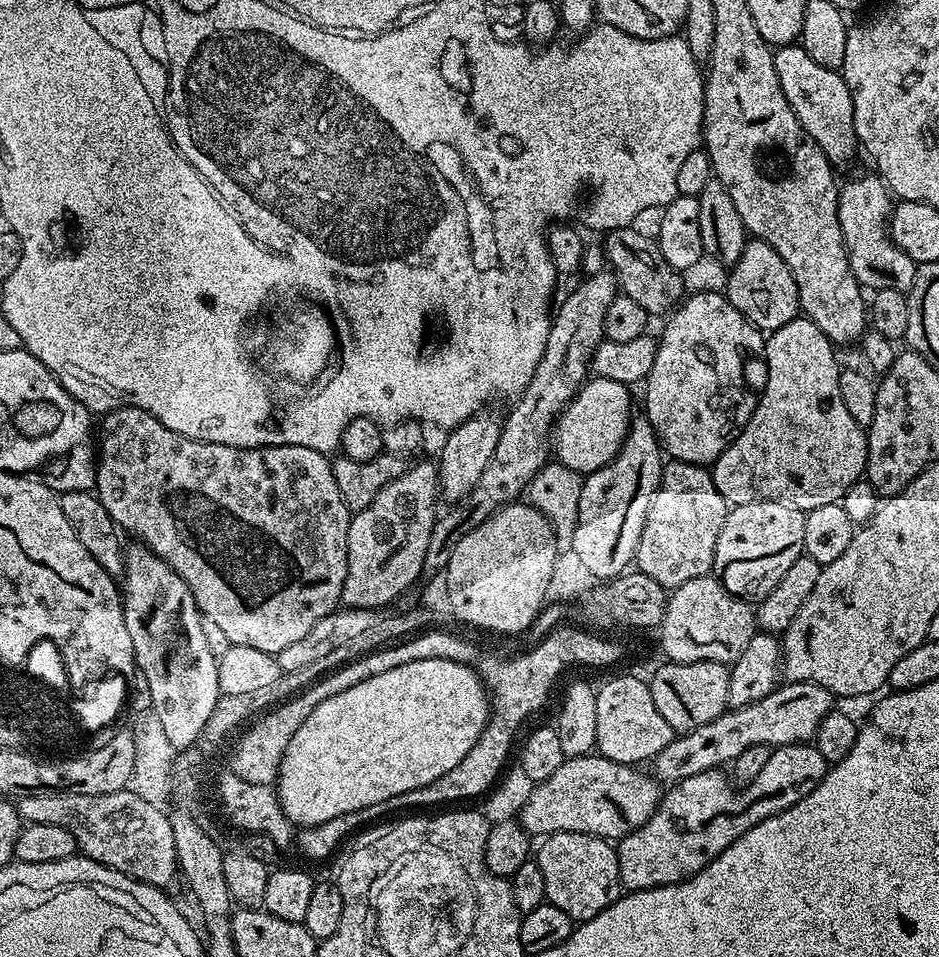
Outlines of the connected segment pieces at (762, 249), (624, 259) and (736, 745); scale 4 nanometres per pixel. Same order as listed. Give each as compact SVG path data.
M749 239L738 262L731 265L729 272L732 273L728 276L728 288L726 287L728 300L734 310L741 312L754 327L771 334L801 315L794 274L790 274L790 266L782 262L778 250L774 250L766 242Z
M629 226L615 228L613 232L607 233L602 243L604 253L608 256L608 268L616 277L619 291L625 296L634 298L634 302L638 302L638 306L642 306L642 310L646 310L649 317L667 317L684 299L685 277L672 268L670 262L666 262L666 258L662 258L662 250L655 239L646 237L643 231Z
M781 683L758 702L726 711L714 718L714 722L698 726L698 730L673 735L670 746L666 746L666 750L659 752L650 761L651 771L657 781L671 786L676 781L685 780L694 774L720 770L731 765L732 761L738 758L738 754L750 750L750 746L764 744L775 750L785 748L788 744L811 741L822 718L826 718L826 714L833 711L832 703L832 693L817 684Z

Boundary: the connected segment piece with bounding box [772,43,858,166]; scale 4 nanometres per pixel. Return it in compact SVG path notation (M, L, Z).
M799 43L779 45L772 57L782 94L786 94L786 102L790 102L806 134L810 134L810 138L814 138L814 142L822 146L826 158L834 166L854 159L856 152L858 153L854 102L850 98L850 90L843 75L837 69L818 66L818 62L814 62L814 58L810 58L810 54L806 54Z

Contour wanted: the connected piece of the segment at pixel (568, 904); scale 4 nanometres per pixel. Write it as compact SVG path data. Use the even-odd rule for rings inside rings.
M556 832L552 836L543 837L539 841L540 849L535 849L534 859L542 870L542 878L546 881L545 901L568 914L573 922L583 922L602 914L606 906L610 906L622 894L620 871L618 870L618 854L609 841L600 836L591 836L581 832Z

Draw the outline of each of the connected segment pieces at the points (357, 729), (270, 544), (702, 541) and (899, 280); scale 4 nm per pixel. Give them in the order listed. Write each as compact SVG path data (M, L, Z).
M426 658L418 662L406 662L406 666L394 666L394 670L386 670L382 674L374 674L374 678L366 678L358 682L358 686L350 686L350 690L345 690L342 694L319 703L310 716L302 722L302 726L295 730L280 764L278 777L280 809L286 814L290 823L300 828L313 828L316 824L330 822L330 818L357 812L366 806L374 806L378 802L386 802L395 796L430 786L438 778L442 778L442 774L450 774L450 770L454 770L454 766L458 766L458 762L462 762L462 758L470 754L470 750L478 742L482 730L488 724L489 711L490 693L484 687L480 675L469 664L450 662L442 658Z
M113 408L103 413L98 424L98 459L96 461L96 486L94 495L106 506L106 514L116 527L125 533L133 532L135 539L150 549L157 558L170 565L190 586L192 597L200 607L201 617L215 622L230 638L230 642L238 646L254 647L257 650L280 652L284 647L298 642L314 627L314 622L326 618L326 614L337 611L341 603L342 586L346 582L346 566L348 551L348 522L350 513L346 502L342 502L342 494L338 494L338 482L334 482L332 460L318 450L310 450L310 446L294 446L293 444L274 444L263 448L235 448L229 444L211 444L201 440L191 440L170 426L162 426L154 414L146 414L146 410L137 408Z
M669 459L663 465L660 474L660 485L656 487L650 510L646 514L646 526L642 526L642 538L638 538L635 567L642 574L654 578L665 590L682 586L690 578L702 578L715 569L714 554L718 546L718 534L728 517L729 503L718 494L712 481L712 473L707 467L681 460Z
M879 175L856 176L839 185L838 191L838 222L842 226L842 238L848 251L850 270L854 278L861 286L868 290L885 288L886 290L898 290L905 294L914 286L917 263L910 258L910 254L901 252L899 246L893 242L891 234L888 233L888 218L894 207L893 197L888 191L887 184L880 179Z

